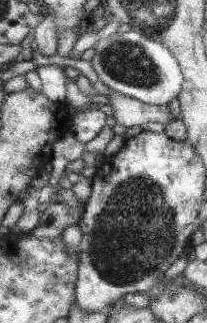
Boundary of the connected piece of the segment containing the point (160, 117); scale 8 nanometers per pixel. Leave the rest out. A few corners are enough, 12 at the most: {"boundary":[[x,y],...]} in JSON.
{"boundary":[[113,90],[105,96],[115,123],[166,126],[168,105],[144,104]]}

